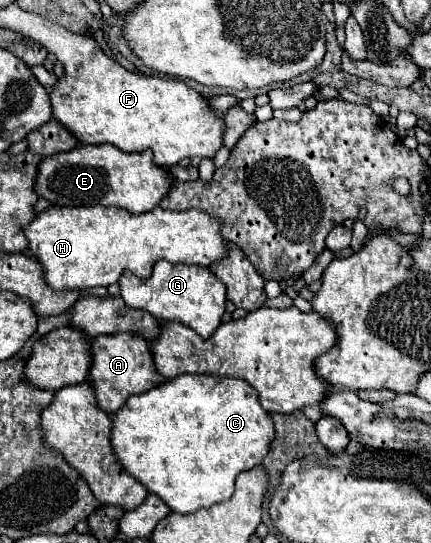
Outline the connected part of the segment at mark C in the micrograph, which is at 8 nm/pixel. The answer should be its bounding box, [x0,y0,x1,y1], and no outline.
[112,375,274,513]

